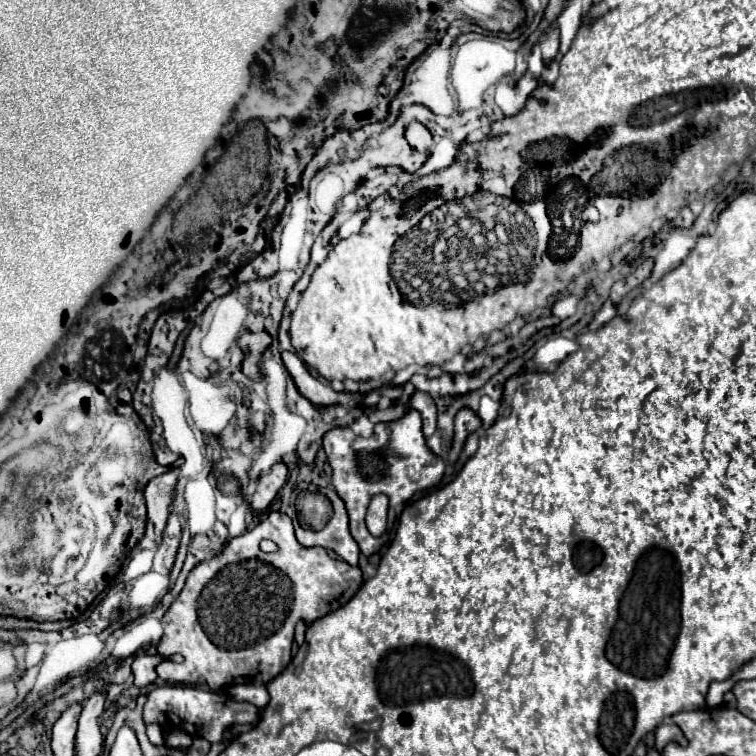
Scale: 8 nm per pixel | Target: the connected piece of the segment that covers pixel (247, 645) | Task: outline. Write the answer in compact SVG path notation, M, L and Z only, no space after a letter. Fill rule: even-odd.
M271 511L267 519L263 519L255 529L231 539L223 553L219 557L213 557L211 561L203 561L199 563L197 567L193 567L193 571L189 573L187 581L185 581L185 587L183 591L179 593L179 597L175 597L175 601L171 603L171 607L167 609L165 617L163 617L163 637L161 641L157 643L157 655L163 657L163 661L157 665L157 675L165 681L179 681L179 683L187 683L187 685L193 685L193 683L199 683L199 681L205 681L211 689L223 689L225 685L237 685L237 683L253 683L253 679L261 679L263 683L269 683L273 677L277 677L291 661L291 647L293 647L293 629L297 625L299 619L305 619L307 623L313 623L315 619L339 609L343 605L343 595L345 595L345 603L357 593L357 589L363 585L363 579L361 579L361 569L359 567L351 567L347 565L345 561L341 559L331 559L327 555L327 551L323 547L311 547L311 549L305 549L297 543L295 539L295 531L293 531L293 525L291 525L291 519L279 511ZM261 539L273 539L277 545L279 545L279 551L277 553L263 553L259 549L259 541ZM171 655L183 655L183 663L175 663L171 661L169 657Z

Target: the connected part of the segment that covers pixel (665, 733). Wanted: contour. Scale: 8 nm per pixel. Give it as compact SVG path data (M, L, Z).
M667 721L667 723L661 723L657 727L657 731L655 731L655 747L661 751L669 741L677 741L681 745L687 743L685 737L683 737L683 733L681 733L681 729L677 725L673 725L673 723Z

